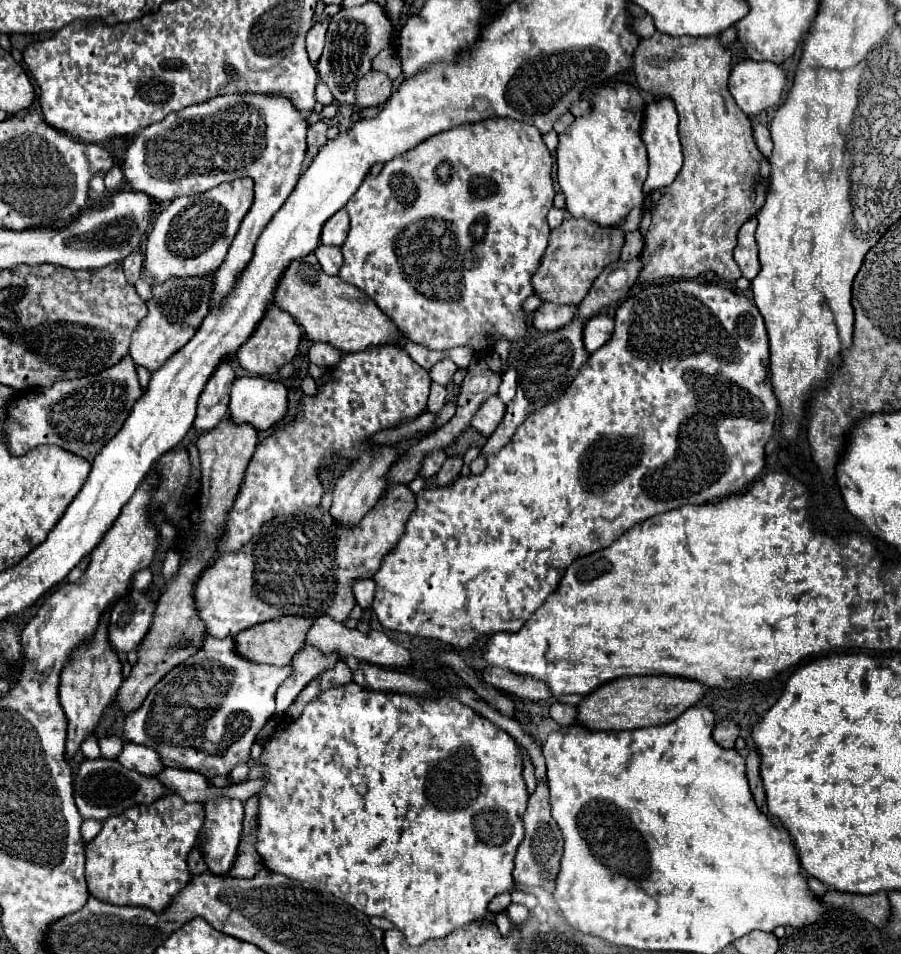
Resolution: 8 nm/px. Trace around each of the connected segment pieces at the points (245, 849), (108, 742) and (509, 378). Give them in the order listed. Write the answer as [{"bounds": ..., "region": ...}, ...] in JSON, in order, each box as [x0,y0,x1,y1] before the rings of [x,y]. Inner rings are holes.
[{"bounds":[228,794,264,878],"region":[[[258,794],[250,796],[244,804],[246,814],[244,814],[244,830],[242,830],[242,842],[238,848],[238,858],[234,862],[234,868],[230,870],[228,876],[234,878],[252,878],[264,864],[260,854],[256,852],[256,814],[258,814]]]},{"bounds":[98,736,124,758],"region":[[[104,736],[98,740],[98,744],[100,744],[104,758],[116,758],[116,754],[120,754],[120,748],[124,742],[120,736]]]},{"bounds":[498,368,518,405],"region":[[[507,368],[502,374],[502,382],[498,391],[499,398],[506,405],[515,396],[518,385],[517,371],[512,368]]]}]

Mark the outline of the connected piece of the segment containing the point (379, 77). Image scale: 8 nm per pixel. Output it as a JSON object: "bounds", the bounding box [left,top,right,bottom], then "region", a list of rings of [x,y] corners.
{"bounds":[356,70,394,108],"region":[[[370,70],[360,82],[356,84],[356,102],[360,108],[370,108],[382,104],[392,94],[394,82],[376,70]]]}

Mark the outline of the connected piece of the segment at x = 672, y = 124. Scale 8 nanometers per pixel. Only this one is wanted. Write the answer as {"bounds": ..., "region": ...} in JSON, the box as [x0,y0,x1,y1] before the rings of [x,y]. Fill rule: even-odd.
{"bounds":[642,98,682,192],"region":[[[660,98],[658,102],[652,102],[646,106],[646,116],[644,116],[644,128],[642,128],[642,140],[648,150],[648,178],[644,182],[644,192],[652,192],[656,188],[672,184],[676,174],[682,168],[682,150],[680,150],[680,140],[678,140],[678,114],[672,98]]]}

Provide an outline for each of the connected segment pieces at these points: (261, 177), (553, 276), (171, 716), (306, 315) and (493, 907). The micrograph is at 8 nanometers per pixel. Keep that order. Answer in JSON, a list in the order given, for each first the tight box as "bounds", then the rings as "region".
[{"bounds":[122,94,306,310],"region":[[[228,94],[172,112],[130,142],[122,172],[132,190],[158,198],[160,202],[200,194],[244,176],[256,182],[254,204],[240,224],[220,270],[214,272],[210,310],[218,308],[224,296],[232,292],[236,280],[252,260],[258,236],[294,190],[306,154],[306,130],[304,118],[284,96]]]},{"bounds":[532,208,642,304],"region":[[[634,208],[626,220],[618,228],[604,228],[584,218],[566,218],[558,228],[552,230],[548,250],[544,252],[544,260],[536,274],[532,276],[534,292],[542,296],[544,302],[558,302],[558,304],[578,304],[588,294],[596,276],[608,266],[610,262],[618,260],[624,234],[638,230],[642,218],[642,210]]]},{"bounds":[124,636,292,778],"region":[[[204,636],[204,646],[192,656],[188,658],[188,662],[182,662],[180,666],[172,668],[146,696],[146,700],[142,702],[140,708],[132,710],[132,714],[126,714],[124,718],[124,736],[126,740],[130,738],[130,742],[136,742],[136,744],[144,744],[144,746],[150,746],[152,750],[156,750],[162,758],[168,758],[168,760],[174,760],[186,768],[192,768],[192,770],[198,770],[200,774],[204,774],[206,778],[214,778],[214,776],[226,776],[232,772],[234,766],[242,764],[242,762],[248,762],[250,760],[250,748],[252,744],[256,742],[258,732],[262,730],[262,726],[268,722],[268,718],[274,716],[274,698],[276,698],[276,690],[280,688],[280,684],[284,680],[288,680],[292,676],[292,666],[272,666],[272,664],[258,664],[258,662],[248,662],[244,656],[236,654],[236,642],[234,638],[212,638],[212,636]]]},{"bounds":[274,252,398,352],"region":[[[314,252],[288,264],[288,270],[284,270],[284,274],[282,274],[282,278],[280,278],[278,286],[276,286],[274,304],[280,306],[282,310],[286,310],[288,314],[292,314],[296,318],[296,322],[304,328],[304,332],[306,332],[306,336],[310,340],[328,342],[334,348],[338,348],[340,352],[360,352],[360,350],[364,350],[364,348],[368,348],[372,344],[394,344],[392,336],[398,334],[396,326],[358,288],[354,288],[352,284],[342,282],[338,276],[324,274],[318,260],[314,258]]]},{"bounds":[488,892,510,914],"region":[[[506,892],[506,894],[500,894],[500,896],[492,898],[492,902],[490,902],[488,910],[496,914],[496,912],[502,912],[502,910],[506,910],[506,908],[508,908],[508,904],[510,904],[510,894]]]}]

